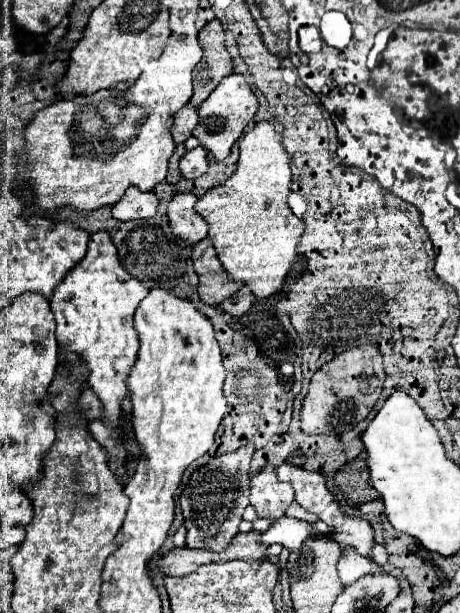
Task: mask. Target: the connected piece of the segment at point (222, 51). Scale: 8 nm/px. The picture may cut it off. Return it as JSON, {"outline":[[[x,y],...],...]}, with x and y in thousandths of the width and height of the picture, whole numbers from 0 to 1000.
{"outline":[[[459,33],[437,52],[433,69],[441,75],[441,95],[424,108],[420,121],[420,160],[415,173],[441,170],[441,163],[472,144],[472,137],[507,117],[507,95],[489,78],[489,52],[476,33]]]}

